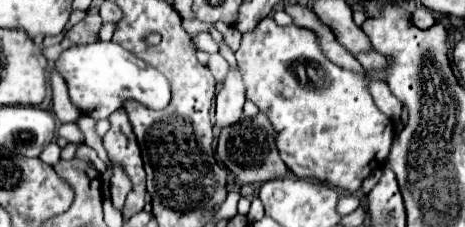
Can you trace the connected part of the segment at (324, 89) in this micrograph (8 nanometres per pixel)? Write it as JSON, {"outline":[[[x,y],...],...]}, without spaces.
{"outline":[[[271,16],[263,18],[257,28],[245,32],[241,48],[235,52],[239,72],[245,82],[247,100],[251,100],[271,120],[281,160],[297,178],[315,178],[339,190],[357,192],[361,182],[385,164],[393,142],[391,120],[375,106],[367,90],[367,80],[355,72],[335,66],[319,48],[317,38],[295,24],[277,26]]]}

